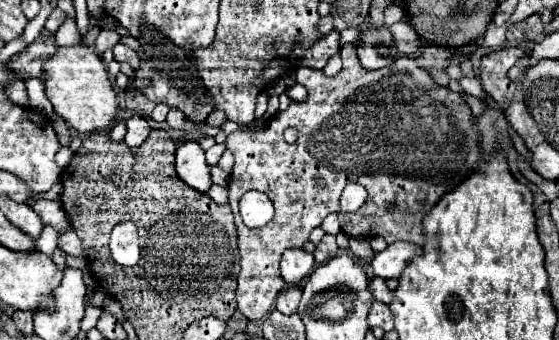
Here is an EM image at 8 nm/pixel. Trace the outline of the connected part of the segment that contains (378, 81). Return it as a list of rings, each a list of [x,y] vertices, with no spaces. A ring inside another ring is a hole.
[[[345,44],[341,48],[341,56],[343,56],[343,68],[339,74],[335,76],[325,76],[320,70],[313,70],[313,68],[299,67],[296,71],[296,82],[304,85],[307,88],[307,98],[303,102],[291,102],[289,107],[282,112],[277,112],[263,130],[257,130],[257,132],[233,132],[227,136],[227,148],[233,152],[235,156],[235,166],[233,166],[233,172],[229,176],[229,206],[235,214],[235,224],[237,224],[237,230],[239,230],[239,254],[241,254],[241,270],[239,270],[239,286],[237,286],[237,304],[239,304],[239,310],[249,318],[249,320],[261,320],[265,318],[271,310],[273,310],[273,302],[277,298],[277,294],[283,290],[283,286],[279,286],[279,260],[281,260],[281,254],[287,250],[287,248],[301,248],[305,246],[305,242],[309,240],[309,234],[313,228],[321,226],[323,218],[331,212],[339,212],[339,198],[341,198],[341,192],[343,192],[343,186],[347,186],[349,182],[357,182],[357,184],[363,184],[369,192],[365,204],[357,210],[357,212],[351,212],[351,214],[339,214],[339,222],[341,222],[341,230],[347,234],[347,236],[361,236],[361,238],[373,238],[373,236],[383,236],[387,244],[393,244],[393,242],[413,242],[417,246],[421,246],[423,242],[423,234],[421,234],[421,214],[425,210],[429,210],[437,198],[441,198],[441,194],[445,194],[445,190],[451,190],[453,186],[457,186],[457,182],[461,182],[463,176],[467,176],[471,170],[477,168],[477,162],[479,162],[479,134],[475,136],[475,122],[471,118],[471,110],[469,106],[463,102],[463,98],[457,94],[457,92],[451,92],[449,88],[443,88],[439,84],[435,84],[431,80],[431,76],[419,68],[415,64],[413,58],[409,56],[403,56],[403,58],[397,58],[395,64],[391,66],[385,66],[381,70],[371,70],[367,72],[359,58],[357,58],[357,46],[355,44]],[[285,128],[295,128],[297,130],[297,142],[293,144],[287,144],[285,138],[283,138],[283,132]],[[247,190],[259,190],[259,192],[265,192],[269,196],[269,200],[273,202],[275,206],[275,216],[269,224],[265,224],[263,228],[247,228],[241,220],[241,214],[239,214],[239,200],[241,196],[247,192]],[[401,200],[401,208],[391,208],[393,202]]]

